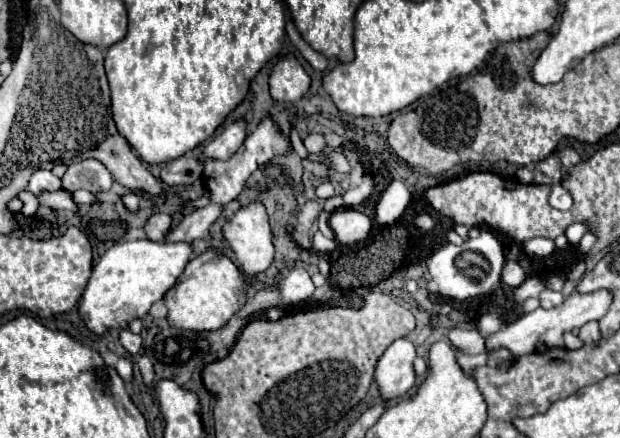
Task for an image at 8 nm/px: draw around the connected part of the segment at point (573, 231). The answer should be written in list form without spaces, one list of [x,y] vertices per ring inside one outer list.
[[[572,223],[568,229],[566,229],[566,237],[572,245],[578,245],[578,241],[584,237],[584,233],[588,231],[588,223]]]

